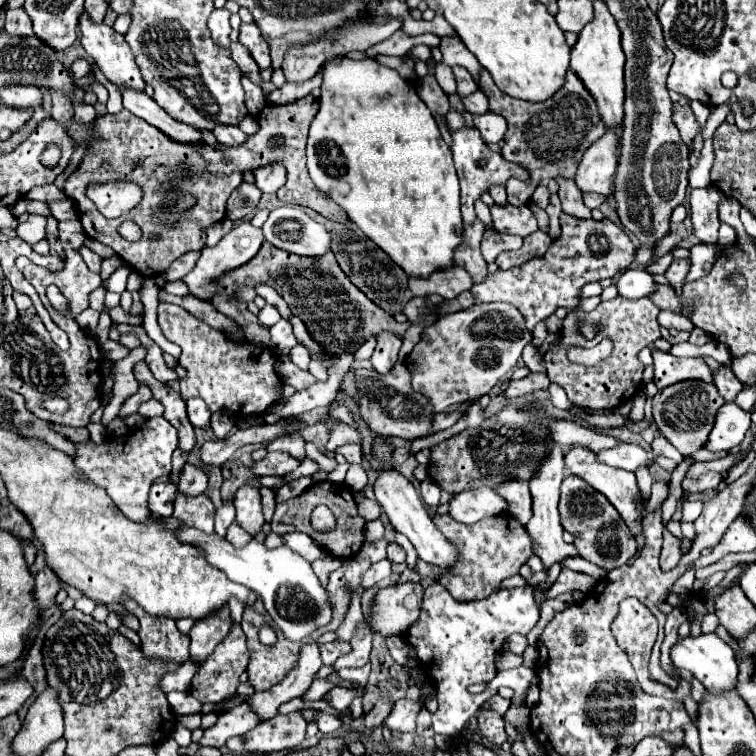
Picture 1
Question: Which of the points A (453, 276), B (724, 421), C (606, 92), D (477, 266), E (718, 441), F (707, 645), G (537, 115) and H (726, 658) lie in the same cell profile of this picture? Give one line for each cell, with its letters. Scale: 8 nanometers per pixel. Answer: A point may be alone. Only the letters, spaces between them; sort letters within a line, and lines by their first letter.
A
B E
C
D
F H
G

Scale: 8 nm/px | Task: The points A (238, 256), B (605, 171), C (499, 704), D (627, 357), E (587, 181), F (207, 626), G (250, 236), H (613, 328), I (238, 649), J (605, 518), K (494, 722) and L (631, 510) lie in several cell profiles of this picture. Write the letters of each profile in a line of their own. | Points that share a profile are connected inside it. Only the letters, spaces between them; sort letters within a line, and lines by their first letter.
A G
B E
C
D H
F
I
J
K
L

